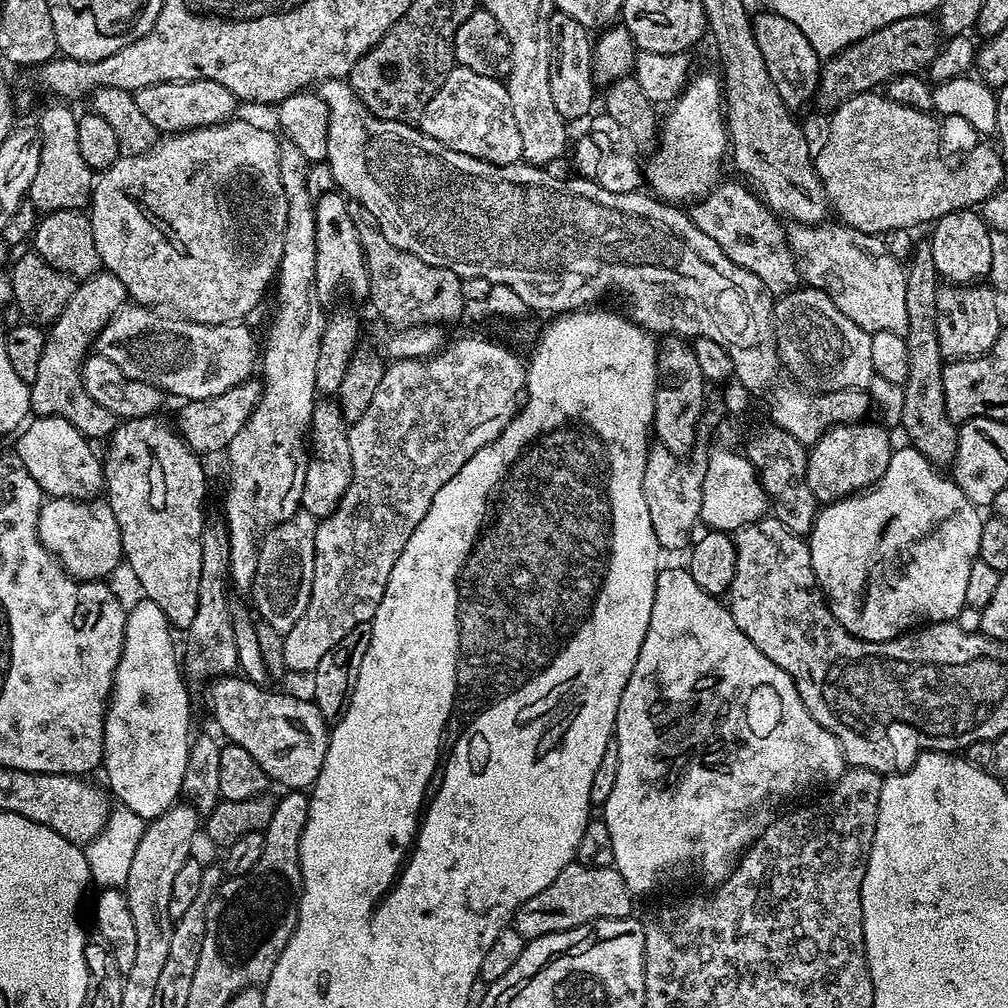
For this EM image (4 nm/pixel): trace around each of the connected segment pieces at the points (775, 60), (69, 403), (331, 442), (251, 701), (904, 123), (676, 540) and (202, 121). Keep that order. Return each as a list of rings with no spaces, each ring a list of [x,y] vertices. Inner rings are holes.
[[[760,10],[752,16],[752,33],[754,42],[758,42],[758,50],[762,50],[762,58],[766,62],[766,71],[770,74],[770,82],[774,82],[774,90],[786,102],[786,106],[799,110],[804,103],[815,97],[819,86],[822,57],[806,42],[806,34],[790,22],[790,18],[782,18],[782,14]]]
[[[107,270],[77,283],[70,302],[66,302],[66,310],[62,310],[59,318],[52,321],[44,337],[42,358],[38,361],[38,378],[34,378],[30,385],[30,408],[36,416],[66,418],[70,426],[77,428],[92,442],[103,441],[116,431],[118,417],[90,398],[82,386],[80,367],[93,347],[94,338],[99,336],[100,331],[112,321],[112,315],[124,307],[128,299],[126,286],[122,286],[116,275]]]
[[[332,398],[321,399],[312,411],[310,429],[310,455],[306,466],[306,482],[302,486],[300,508],[311,516],[323,518],[329,516],[338,506],[342,494],[352,481],[352,459],[348,429],[350,425],[340,413],[339,403]]]
[[[240,674],[216,678],[212,684],[212,712],[222,731],[231,743],[242,746],[254,757],[254,762],[266,770],[269,781],[281,784],[284,790],[308,790],[315,784],[326,758],[330,725],[324,721],[311,699],[299,700],[296,696],[283,696],[280,692],[267,692],[267,687],[255,684]]]
[[[875,91],[858,93],[837,106],[830,116],[828,137],[814,156],[816,173],[824,183],[828,203],[843,223],[873,234],[912,230],[915,224],[931,225],[959,208],[975,209],[1005,183],[1006,166],[993,145],[991,148],[980,142],[962,156],[957,168],[951,168],[948,165],[951,163],[941,155],[940,125],[935,115],[899,104],[885,94],[876,95]]]
[[[658,442],[648,449],[642,494],[646,498],[646,510],[650,510],[650,526],[654,526],[654,534],[665,553],[687,549],[693,539],[692,527],[700,520],[705,461],[696,459],[670,454]]]
[[[179,80],[176,84],[155,84],[140,88],[134,93],[138,110],[154,122],[157,133],[175,134],[188,132],[191,128],[208,128],[211,124],[222,124],[233,119],[232,112],[238,101],[226,86],[213,80]]]

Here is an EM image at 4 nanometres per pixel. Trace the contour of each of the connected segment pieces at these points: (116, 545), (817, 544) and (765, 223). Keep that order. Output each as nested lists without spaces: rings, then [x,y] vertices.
[[[48,498],[40,505],[38,530],[42,546],[52,553],[60,565],[77,580],[103,581],[122,564],[124,547],[118,530],[118,518],[110,510],[107,499],[95,502]]]
[[[911,446],[897,447],[890,458],[890,466],[886,466],[886,474],[882,474],[882,478],[878,483],[872,485],[863,494],[853,494],[845,496],[843,500],[825,503],[817,511],[814,526],[806,537],[810,558],[814,566],[814,574],[816,575],[816,583],[819,584],[820,590],[828,602],[828,608],[834,614],[834,618],[851,636],[856,636],[860,640],[873,640],[874,642],[894,640],[925,622],[955,621],[959,611],[964,608],[966,581],[970,575],[970,566],[980,554],[978,538],[982,538],[984,520],[982,515],[980,516],[981,509],[968,501],[966,494],[962,494],[962,490],[956,485],[955,480],[949,478],[945,473],[944,477],[940,472],[943,471],[934,466],[932,461],[927,460],[916,448]]]
[[[717,183],[691,205],[690,215],[694,226],[698,226],[706,238],[714,238],[714,242],[722,246],[730,262],[750,270],[769,293],[783,294],[798,284],[798,269],[788,245],[786,228],[781,217],[751,187],[748,188],[740,184]]]

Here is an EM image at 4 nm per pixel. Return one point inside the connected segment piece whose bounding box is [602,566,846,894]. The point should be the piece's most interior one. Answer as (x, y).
(709, 731)

